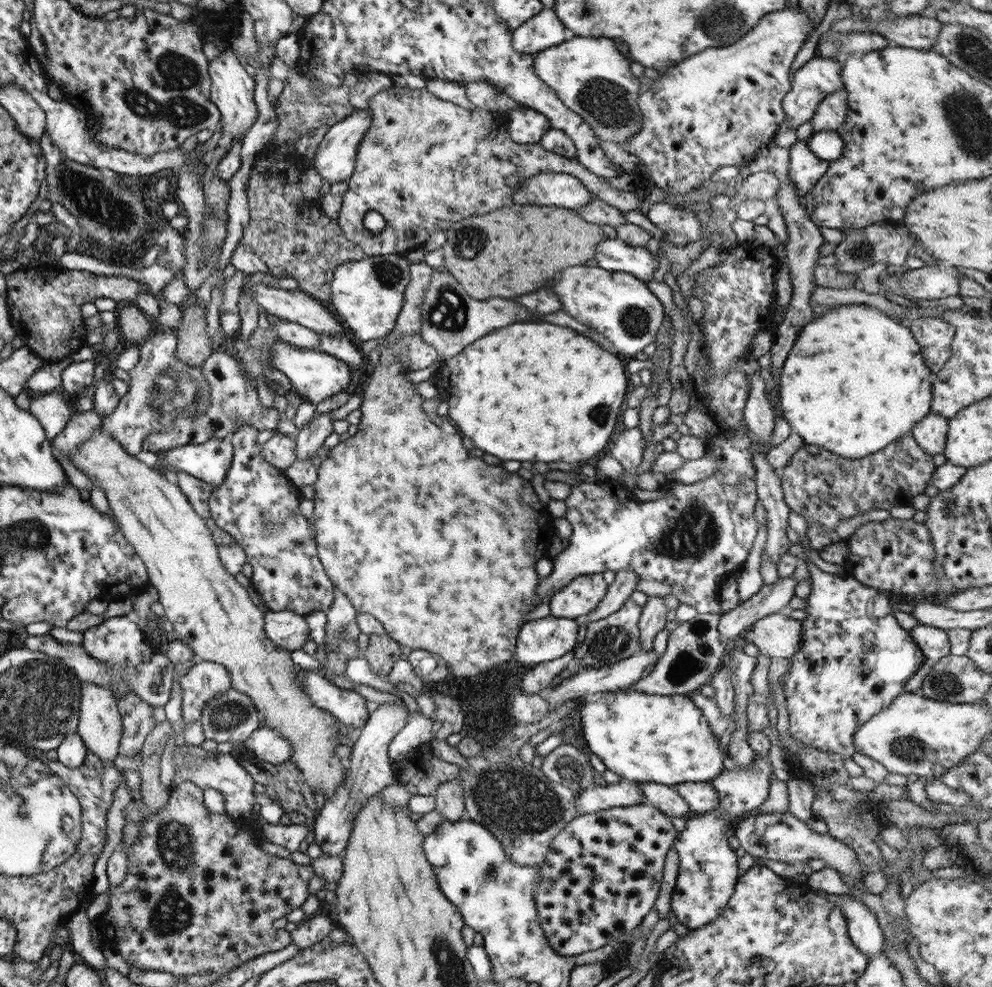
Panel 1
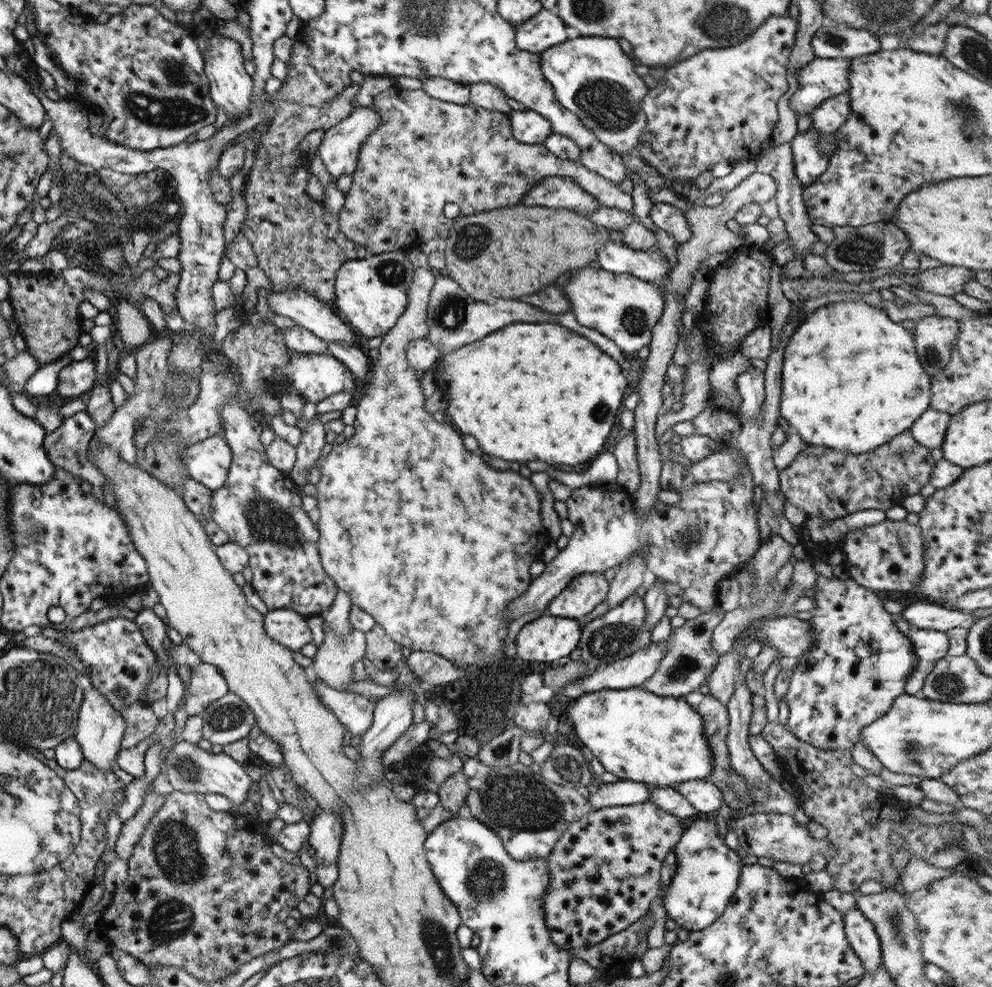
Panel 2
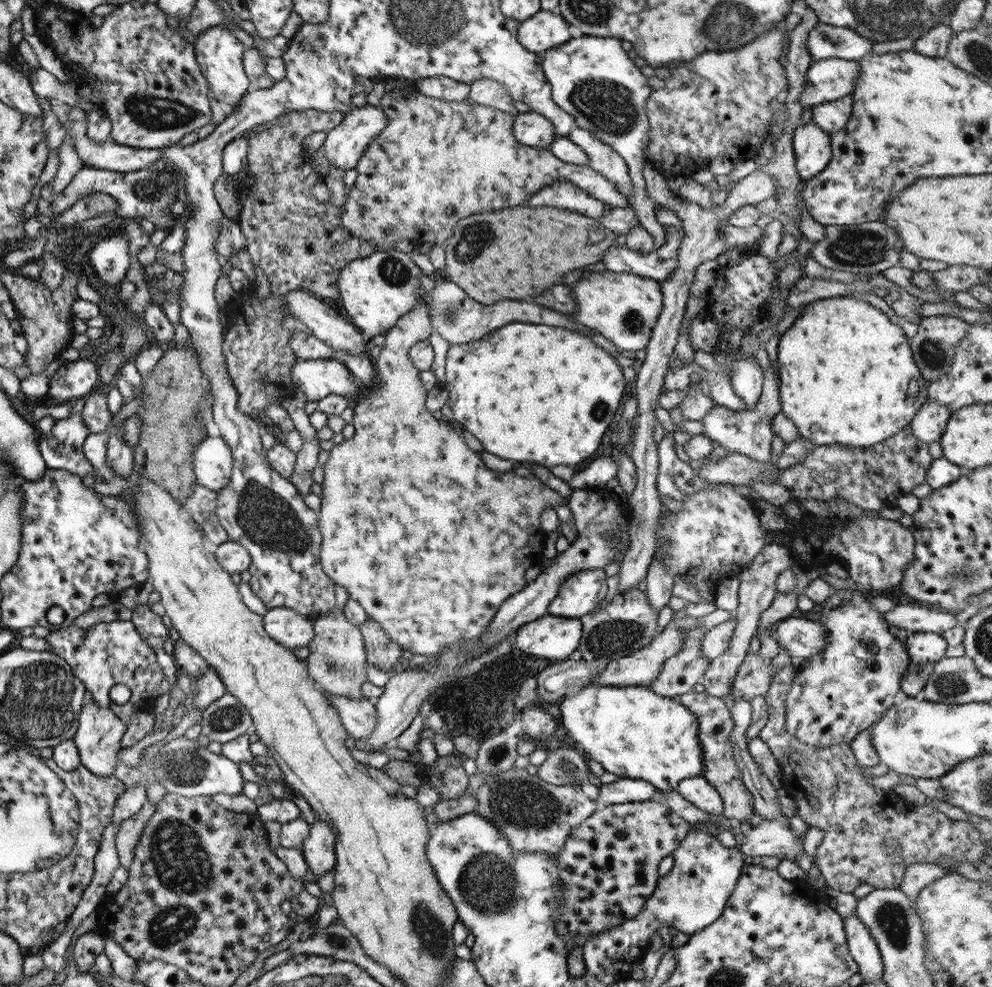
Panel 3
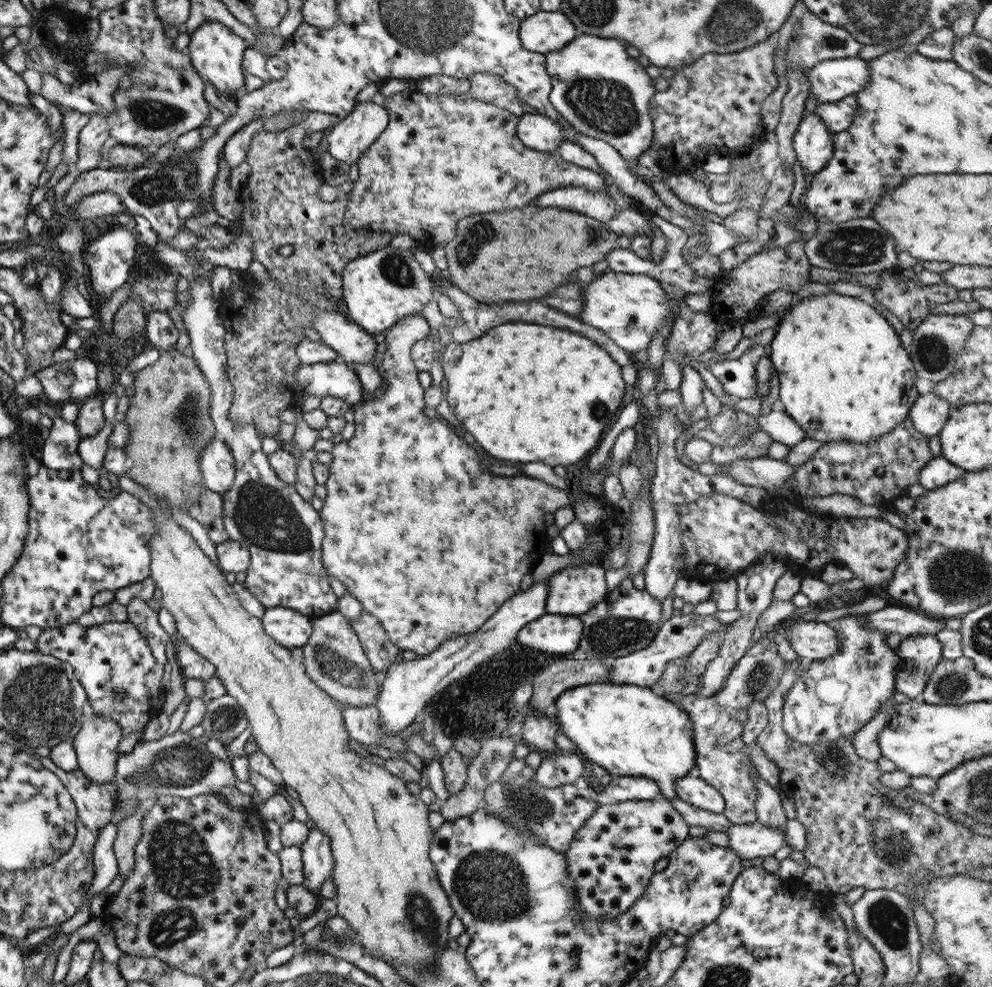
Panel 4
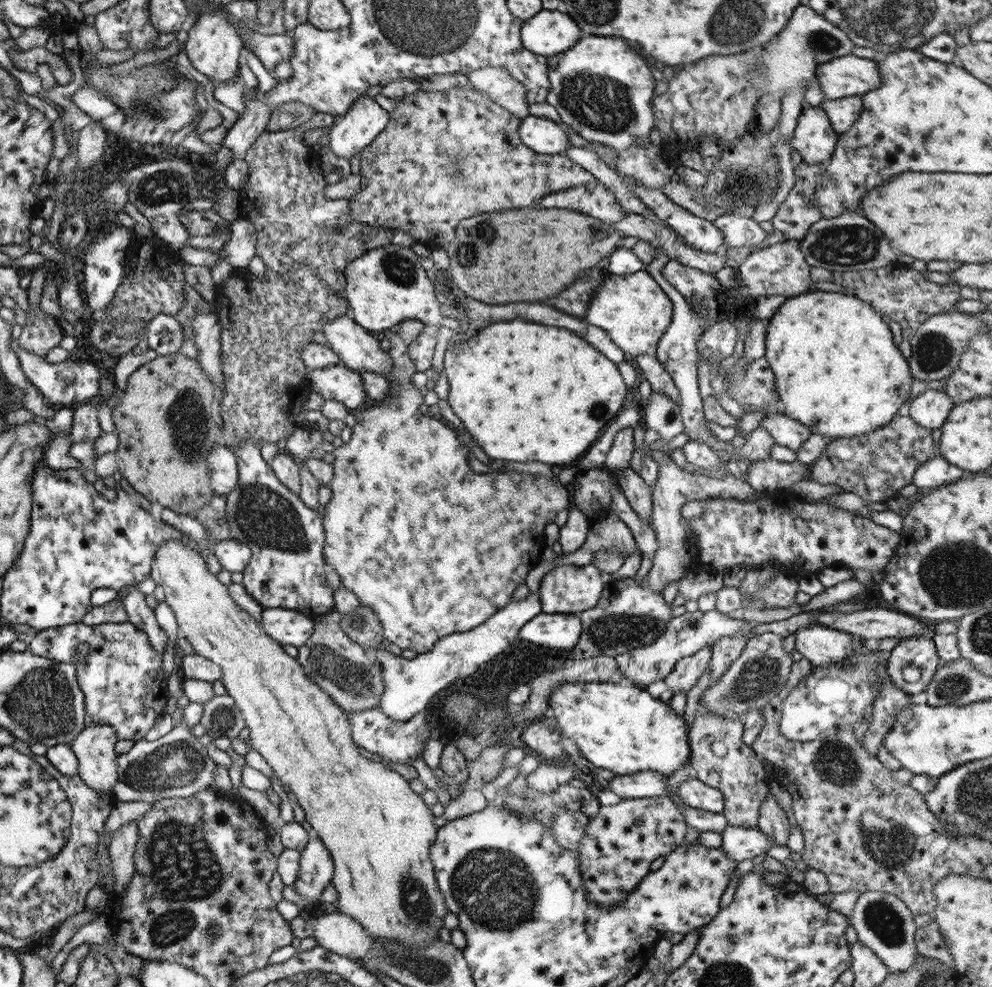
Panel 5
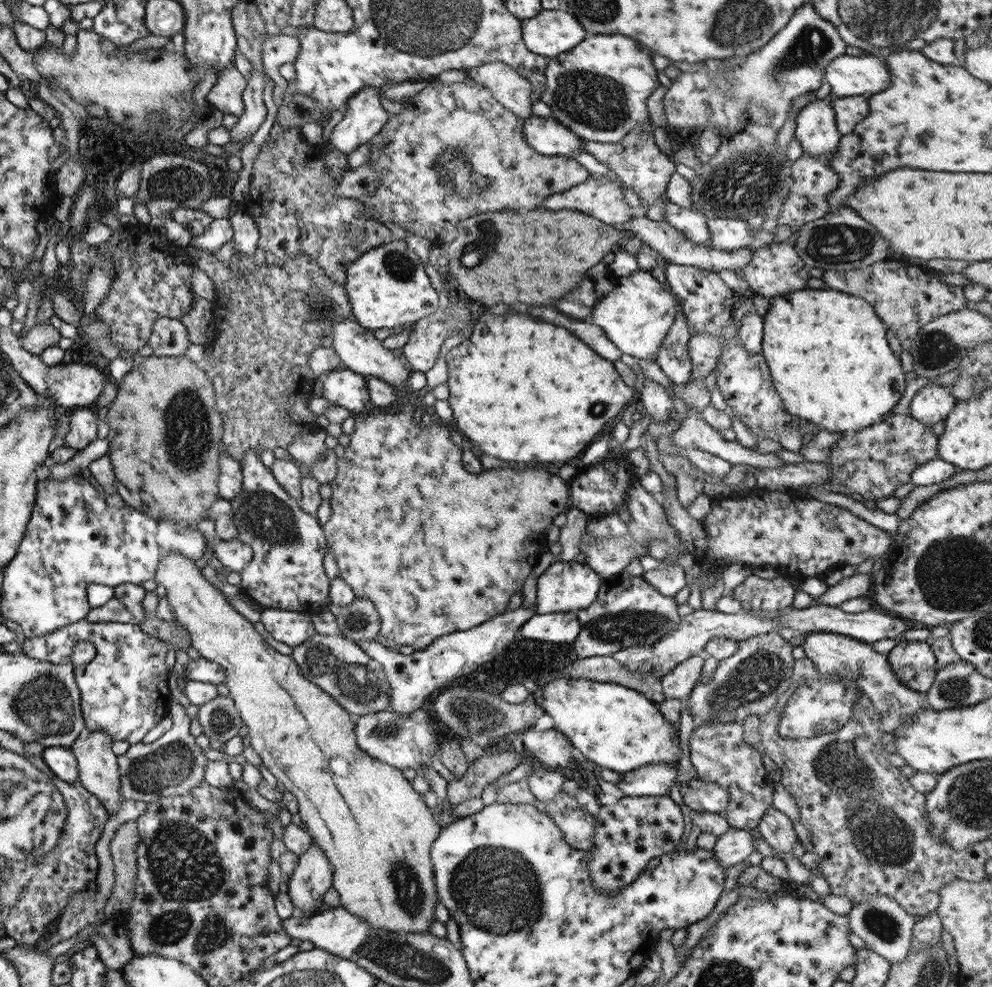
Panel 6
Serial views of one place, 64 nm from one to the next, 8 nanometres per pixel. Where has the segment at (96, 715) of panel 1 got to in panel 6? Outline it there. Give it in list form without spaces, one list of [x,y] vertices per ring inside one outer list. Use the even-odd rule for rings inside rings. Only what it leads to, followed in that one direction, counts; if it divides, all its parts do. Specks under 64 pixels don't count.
[[[85,729],[70,746],[76,760],[79,782],[85,790],[93,793],[100,801],[108,813],[108,818],[117,811],[118,803],[122,802],[121,794],[119,794],[121,782],[118,777],[118,764],[115,753],[111,750],[112,743],[111,737],[105,731]]]

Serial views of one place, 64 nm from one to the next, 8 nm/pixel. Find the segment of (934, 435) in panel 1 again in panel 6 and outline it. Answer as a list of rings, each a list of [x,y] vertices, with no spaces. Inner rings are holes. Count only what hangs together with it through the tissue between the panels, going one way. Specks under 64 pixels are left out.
[[[935,378],[920,389],[908,405],[907,415],[926,425],[937,424],[951,412],[955,400],[947,387],[934,384]]]

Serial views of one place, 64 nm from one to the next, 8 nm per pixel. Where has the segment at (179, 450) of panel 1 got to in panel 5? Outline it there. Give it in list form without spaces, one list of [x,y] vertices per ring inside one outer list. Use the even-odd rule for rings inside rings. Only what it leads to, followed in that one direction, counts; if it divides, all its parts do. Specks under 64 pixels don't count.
[[[213,445],[206,457],[206,470],[213,494],[225,497],[235,489],[238,469],[231,448]]]

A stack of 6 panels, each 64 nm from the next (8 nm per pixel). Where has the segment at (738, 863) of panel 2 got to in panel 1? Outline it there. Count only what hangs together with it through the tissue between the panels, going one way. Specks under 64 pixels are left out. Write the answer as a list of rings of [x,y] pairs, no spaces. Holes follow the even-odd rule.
[[[756,753],[753,763],[747,767],[724,768],[718,777],[709,782],[718,793],[716,806],[708,812],[686,818],[685,829],[676,834],[672,848],[678,855],[679,870],[671,892],[669,910],[677,922],[687,929],[696,929],[711,922],[727,904],[738,878],[737,854],[727,844],[727,838],[732,833],[731,823],[736,817],[764,803],[771,773],[769,757],[761,758]]]

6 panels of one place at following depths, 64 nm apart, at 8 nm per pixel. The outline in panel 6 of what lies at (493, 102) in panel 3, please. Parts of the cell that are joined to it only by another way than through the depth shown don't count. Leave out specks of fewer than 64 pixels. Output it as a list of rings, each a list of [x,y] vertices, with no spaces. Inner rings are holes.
[[[489,62],[469,68],[466,75],[469,80],[489,90],[491,96],[509,112],[525,120],[531,114],[532,86],[521,78],[511,66],[499,62]]]

